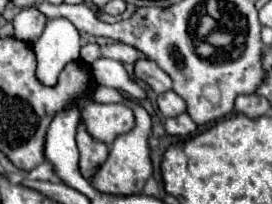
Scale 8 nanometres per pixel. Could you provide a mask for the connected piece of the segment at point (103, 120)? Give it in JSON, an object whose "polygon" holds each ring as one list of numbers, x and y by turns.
{"polygon":[[88,104,82,110,82,120,88,126,88,132,110,144,116,136,126,134,134,126,134,112,126,104]]}

